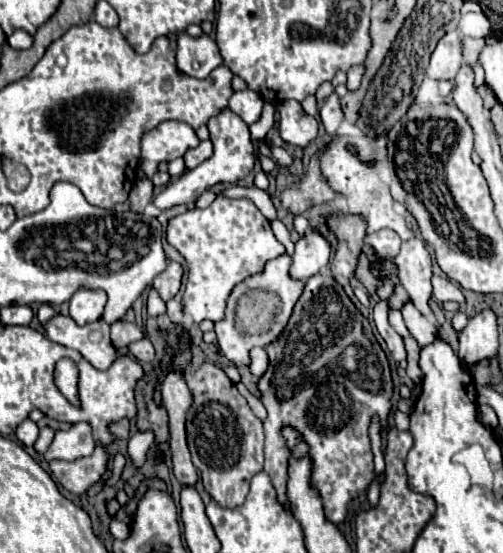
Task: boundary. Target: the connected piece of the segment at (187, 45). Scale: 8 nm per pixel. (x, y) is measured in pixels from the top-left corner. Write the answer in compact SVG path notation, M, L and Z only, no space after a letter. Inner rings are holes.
M180 33L176 39L176 67L190 77L206 79L216 67L222 65L218 45L208 37L190 37Z

